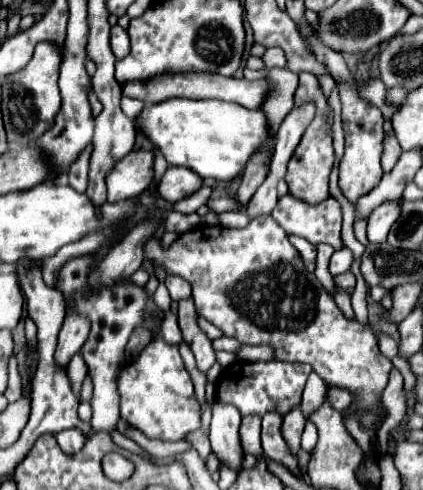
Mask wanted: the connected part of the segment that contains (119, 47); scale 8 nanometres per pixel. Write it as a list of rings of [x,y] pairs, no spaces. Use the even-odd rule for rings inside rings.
[[[114,25],[114,27],[112,27],[110,45],[112,45],[112,51],[114,51],[116,59],[122,59],[124,55],[130,53],[130,39],[128,39],[128,33],[126,33],[120,25]]]

